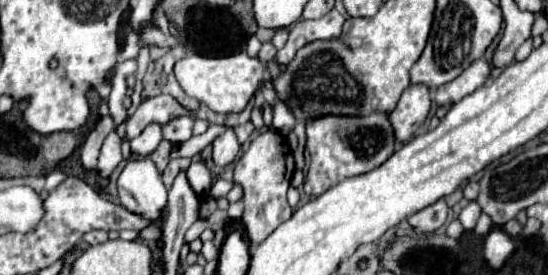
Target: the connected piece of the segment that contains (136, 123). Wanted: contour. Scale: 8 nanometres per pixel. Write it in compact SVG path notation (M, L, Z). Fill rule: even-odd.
M154 96L148 98L146 102L142 102L136 112L128 118L126 122L126 130L128 130L128 140L136 138L148 124L156 122L160 126L168 124L170 120L178 118L178 116L192 116L194 112L184 108L176 98L172 96Z

